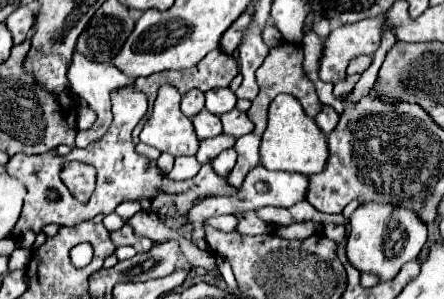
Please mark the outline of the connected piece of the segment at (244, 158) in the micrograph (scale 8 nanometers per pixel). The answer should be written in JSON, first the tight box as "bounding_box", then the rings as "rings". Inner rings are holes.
{"bounding_box":[227,134,261,186],"rings":[[[247,134],[243,138],[237,140],[235,150],[237,150],[237,164],[231,170],[231,174],[227,176],[227,182],[233,186],[241,186],[247,172],[255,168],[255,164],[259,164],[259,140],[261,136],[253,136]]]}

